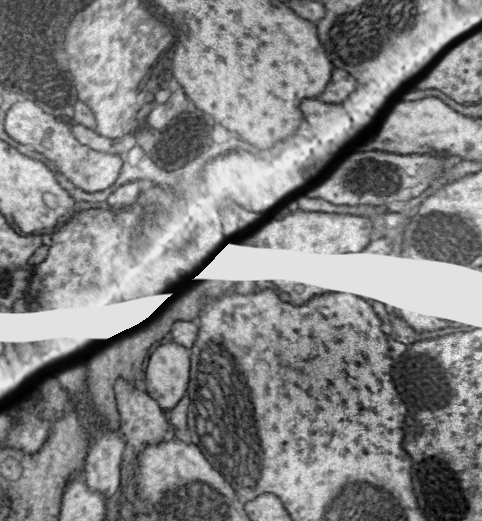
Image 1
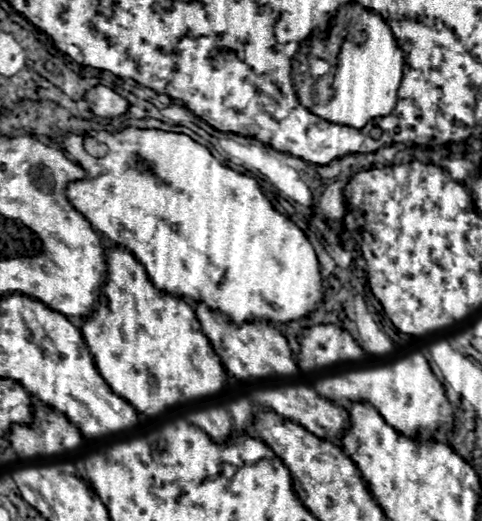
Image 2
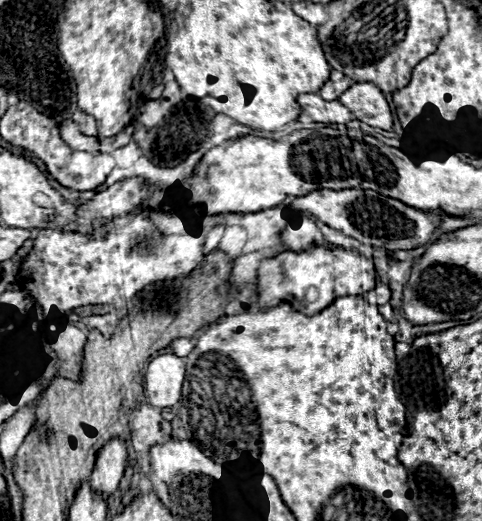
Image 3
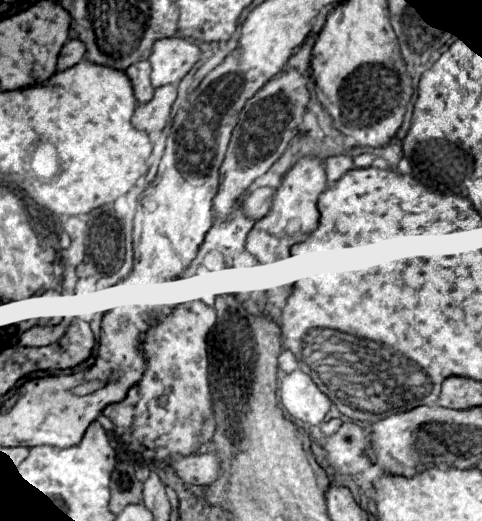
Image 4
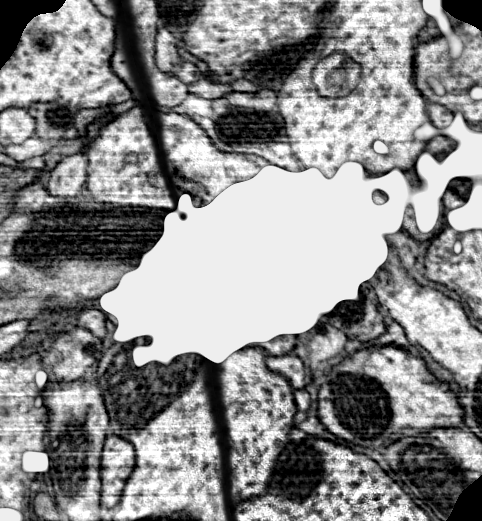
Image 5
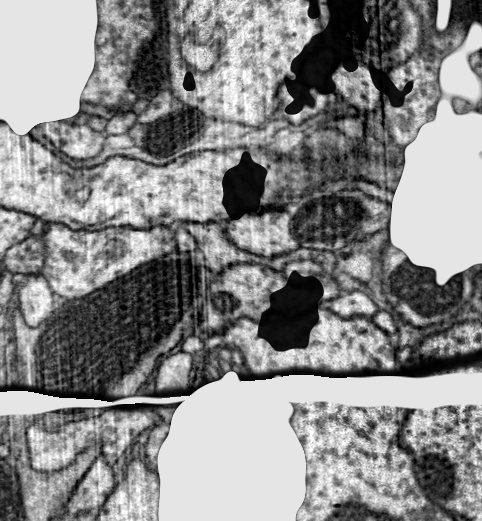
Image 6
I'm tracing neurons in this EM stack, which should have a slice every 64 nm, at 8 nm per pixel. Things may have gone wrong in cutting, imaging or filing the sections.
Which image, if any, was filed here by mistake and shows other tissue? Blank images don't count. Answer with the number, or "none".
2

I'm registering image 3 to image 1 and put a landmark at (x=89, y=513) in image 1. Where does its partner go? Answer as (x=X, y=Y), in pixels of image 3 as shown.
(x=96, y=504)

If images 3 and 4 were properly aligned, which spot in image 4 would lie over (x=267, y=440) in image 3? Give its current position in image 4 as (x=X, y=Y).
(x=415, y=356)

